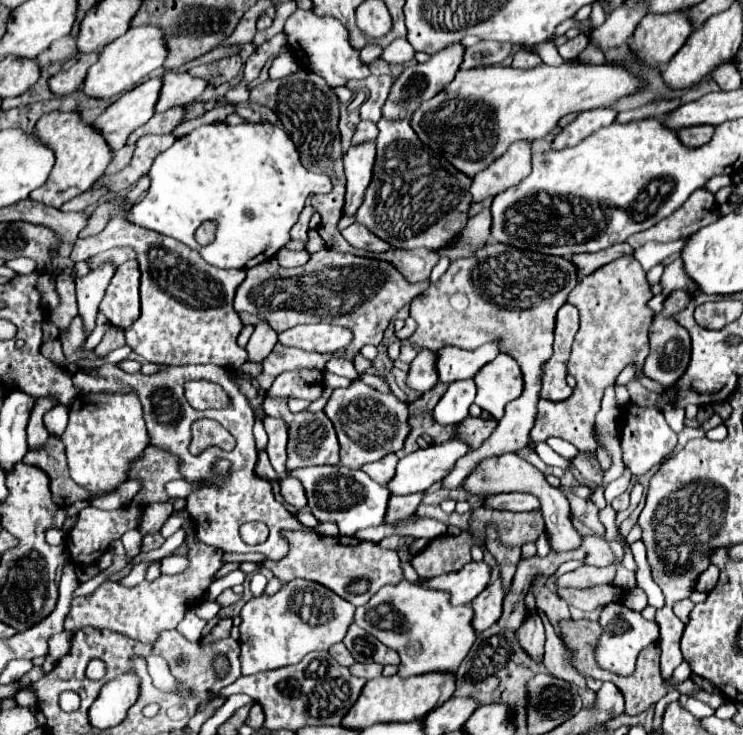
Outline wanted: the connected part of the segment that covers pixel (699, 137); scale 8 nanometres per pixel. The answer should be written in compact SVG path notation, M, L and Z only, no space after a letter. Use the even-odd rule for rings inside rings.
M697 125L697 127L687 127L687 129L681 129L677 135L679 135L679 141L689 147L689 149L697 149L701 145L705 145L711 135L713 135L715 127L713 125Z

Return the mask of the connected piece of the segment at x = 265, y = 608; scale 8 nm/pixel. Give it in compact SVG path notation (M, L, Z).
M293 579L281 585L281 589L275 595L261 595L253 597L245 603L241 609L241 665L245 675L253 675L265 669L277 669L299 663L307 653L311 651L327 651L331 645L343 641L347 627L351 625L355 613L355 605L341 599L337 593L327 589L325 585L319 585L317 581L309 579Z

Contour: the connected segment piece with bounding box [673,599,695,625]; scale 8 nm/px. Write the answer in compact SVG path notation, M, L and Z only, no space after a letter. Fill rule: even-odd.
M685 599L685 601L679 601L679 603L673 607L673 611L675 611L675 615L687 625L687 623L689 623L689 613L691 613L693 607L695 607L693 601L691 601L691 599Z

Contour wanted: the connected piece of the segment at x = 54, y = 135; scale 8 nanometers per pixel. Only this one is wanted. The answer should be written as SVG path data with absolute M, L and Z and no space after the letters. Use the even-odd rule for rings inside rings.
M53 111L53 113L43 115L37 121L35 135L43 145L47 145L55 153L55 167L53 167L51 177L45 183L45 187L33 191L29 197L33 201L45 203L49 207L59 209L63 203L67 203L73 197L81 195L83 191L91 189L111 161L111 149L105 145L105 141L101 141L101 135L97 135L97 131L91 125L83 123L79 119L79 115L73 111L71 113Z

